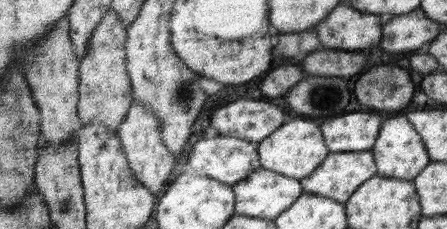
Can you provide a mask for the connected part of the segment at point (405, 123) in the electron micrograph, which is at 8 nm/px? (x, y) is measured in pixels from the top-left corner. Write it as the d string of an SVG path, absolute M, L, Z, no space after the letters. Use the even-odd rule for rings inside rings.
M405 116L391 118L391 120L383 123L379 140L376 141L371 151L374 154L375 161L377 161L378 174L383 177L413 181L431 162L430 154L427 152L426 143L423 142L421 134Z

